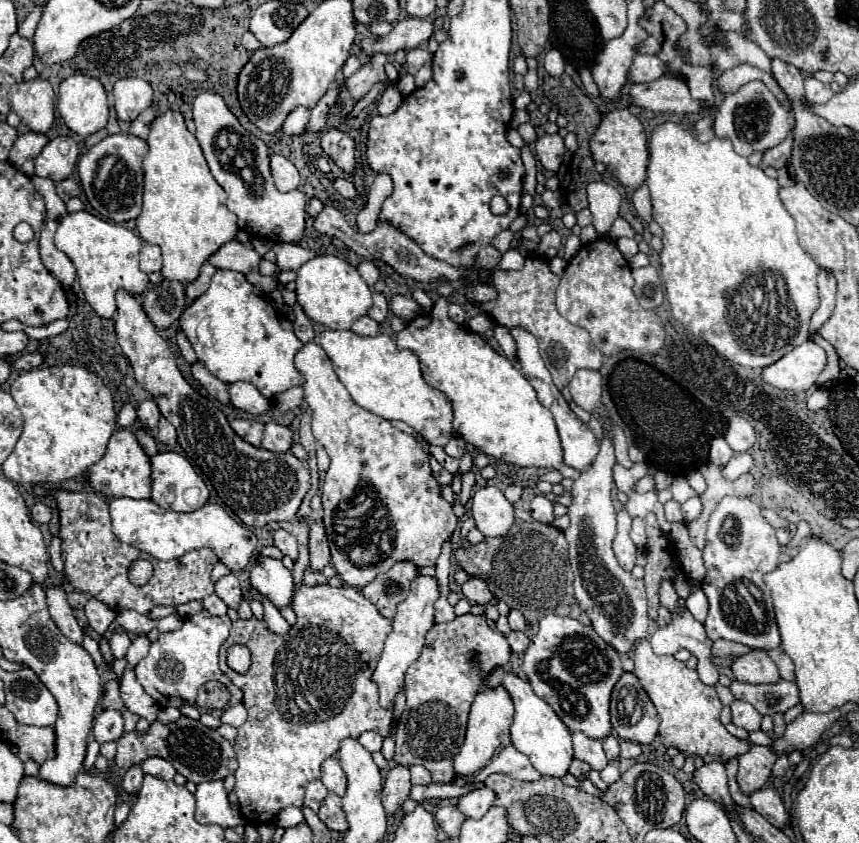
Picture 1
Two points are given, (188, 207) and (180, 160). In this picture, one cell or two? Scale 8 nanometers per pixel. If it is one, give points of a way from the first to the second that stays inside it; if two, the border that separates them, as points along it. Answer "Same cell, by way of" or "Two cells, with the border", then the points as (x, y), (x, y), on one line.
Same cell, by way of (179, 194)

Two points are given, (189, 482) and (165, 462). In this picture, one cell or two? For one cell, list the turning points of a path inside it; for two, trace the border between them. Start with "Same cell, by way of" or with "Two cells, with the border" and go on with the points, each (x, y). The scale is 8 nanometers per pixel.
Same cell, by way of (177, 473)

